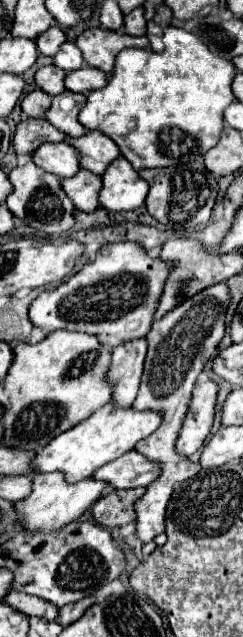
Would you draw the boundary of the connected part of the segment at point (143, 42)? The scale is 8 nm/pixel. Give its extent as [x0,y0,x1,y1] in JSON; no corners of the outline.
[78,28,150,72]

